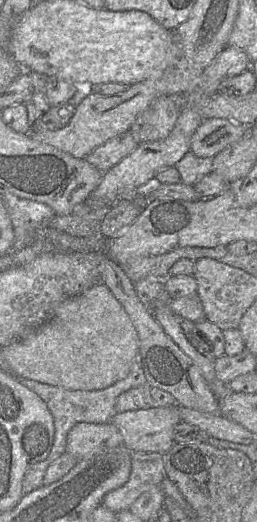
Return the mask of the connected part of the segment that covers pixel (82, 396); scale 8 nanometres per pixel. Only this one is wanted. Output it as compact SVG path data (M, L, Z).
M140 352L135 356L129 374L113 385L102 390L70 390L60 386L53 386L27 378L18 378L21 384L34 392L47 405L54 421L54 439L48 457L32 465L25 473L22 482L23 494L43 486L43 478L49 465L58 457L66 453L67 435L70 429L77 423L107 423L111 422L116 414L115 403L117 398L132 388L141 387L146 384L146 377L142 366Z

